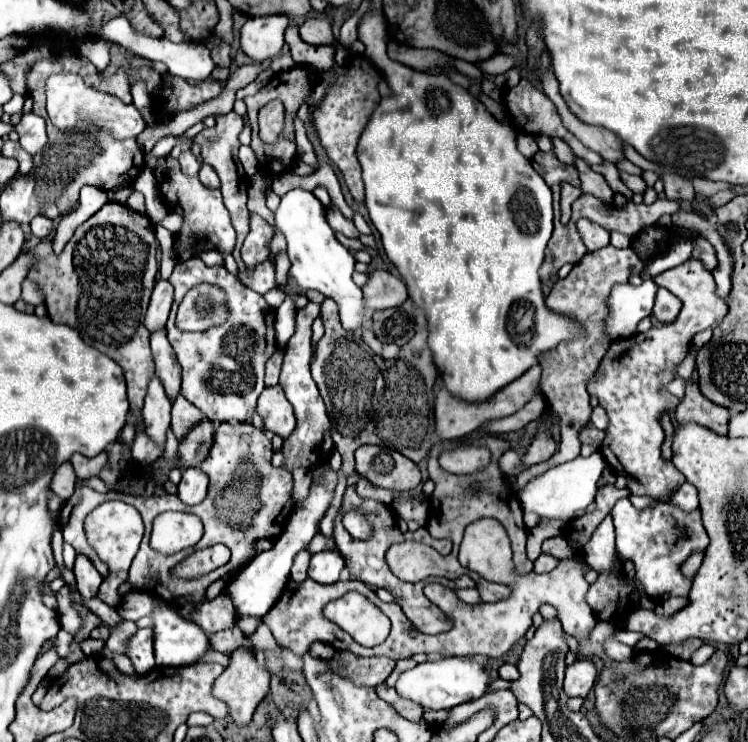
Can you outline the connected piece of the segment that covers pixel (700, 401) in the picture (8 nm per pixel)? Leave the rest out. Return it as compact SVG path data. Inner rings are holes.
M686 383L686 395L680 401L680 405L676 407L676 419L678 419L678 423L694 421L698 425L712 429L718 435L728 435L730 411L708 401L698 391L696 383Z

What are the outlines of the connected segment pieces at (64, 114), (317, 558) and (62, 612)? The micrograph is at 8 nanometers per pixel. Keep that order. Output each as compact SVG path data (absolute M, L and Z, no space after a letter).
M56 73L46 80L46 110L50 121L58 129L72 129L80 119L86 123L98 125L106 131L110 131L116 139L126 139L126 137L138 137L146 129L146 121L140 115L140 111L134 105L122 103L118 97L98 91L94 87L88 87L80 75L76 73Z
M322 551L312 555L310 567L308 567L308 577L318 581L318 583L336 583L338 575L344 567L344 559L338 551Z
M64 585L56 593L56 599L58 599L58 621L60 621L60 627L64 631L68 631L72 637L76 637L80 633L80 629L82 629L82 615L74 609L74 605L70 601L68 585Z

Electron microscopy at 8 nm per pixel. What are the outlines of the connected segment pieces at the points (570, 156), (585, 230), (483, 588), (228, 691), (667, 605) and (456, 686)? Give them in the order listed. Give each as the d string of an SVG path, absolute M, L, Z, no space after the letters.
M552 138L554 153L560 161L574 161L575 155L570 147L561 139Z
M580 219L576 223L576 227L578 227L582 241L588 247L588 251L598 251L610 243L610 233L604 227L600 227L588 219Z
M472 573L470 577L476 581L476 589L478 589L478 593L480 593L482 603L496 603L496 601L502 601L502 599L506 599L508 593L510 593L510 587L498 585L498 583L490 583L490 581L482 579L478 573Z
M238 647L232 655L230 655L230 665L224 669L224 673L216 679L216 685L212 689L212 693L226 701L226 705L230 707L230 715L236 721L236 725L246 725L252 719L252 713L256 709L256 705L264 699L264 695L268 693L268 685L270 685L270 671L262 665L258 665L258 659L254 655L252 649L248 647Z
M676 597L676 599L666 599L666 601L662 601L654 611L658 613L658 615L672 615L672 613L676 613L676 611L680 611L682 607L686 607L686 603L688 603L688 599L686 597Z
M474 655L446 657L446 659L438 659L438 661L420 663L414 669L402 673L400 679L396 681L396 691L402 697L422 705L424 709L452 709L460 703L482 697L490 685L488 679L490 677L488 677L486 667L480 665L474 659Z

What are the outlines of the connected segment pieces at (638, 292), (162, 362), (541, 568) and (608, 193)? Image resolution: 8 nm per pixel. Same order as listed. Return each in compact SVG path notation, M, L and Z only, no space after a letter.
M644 279L640 287L632 287L630 283L624 285L616 285L608 297L608 321L606 321L606 333L610 335L610 339L624 339L636 333L636 325L648 317L652 313L652 305L654 305L654 295L656 295L658 285L652 279Z
M160 329L150 335L150 345L152 345L152 355L156 363L156 375L162 379L166 395L174 399L180 391L180 365L176 361L176 353L166 337L166 331Z
M542 553L542 555L540 555L536 561L534 561L534 571L538 571L538 573L552 571L556 565L558 565L558 559L556 559L556 557Z
M576 159L576 169L580 173L580 181L582 181L582 191L590 193L594 197L598 197L600 201L610 203L614 197L614 191L610 189L610 185L606 183L606 179L600 173L594 173L586 161Z

